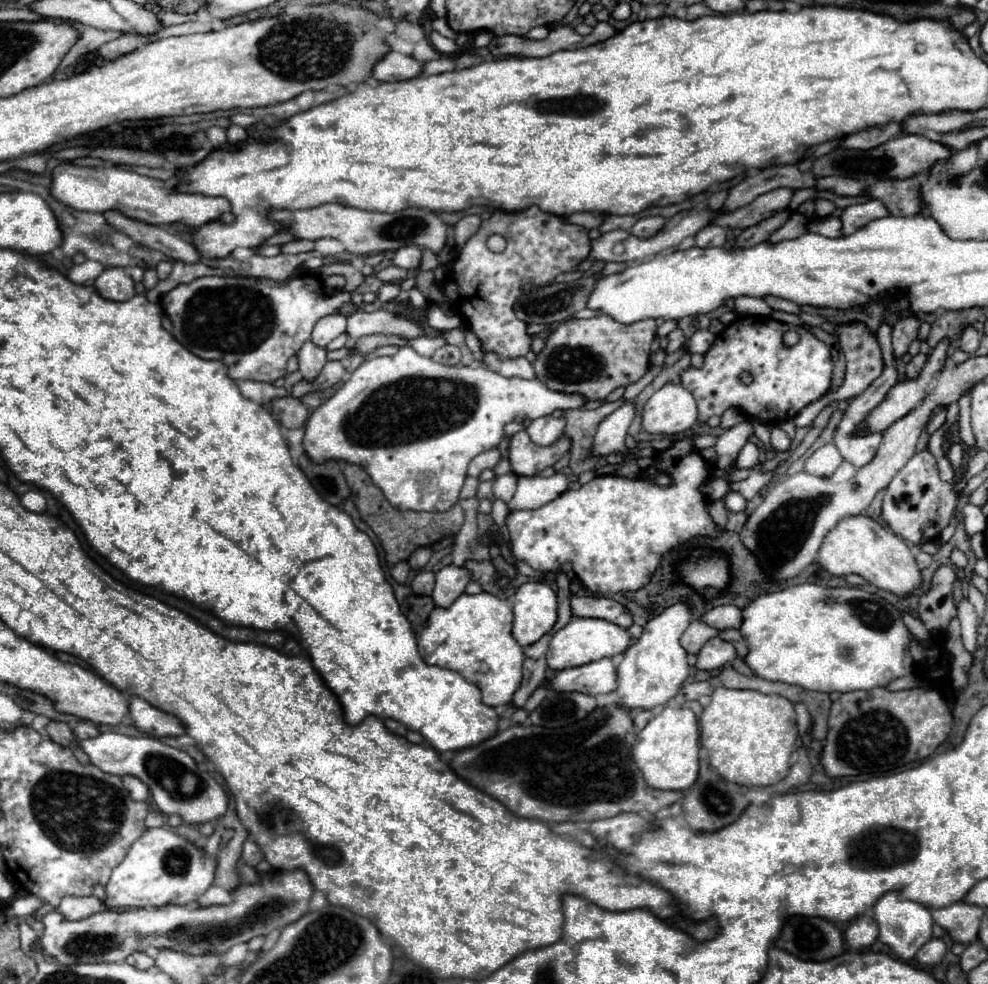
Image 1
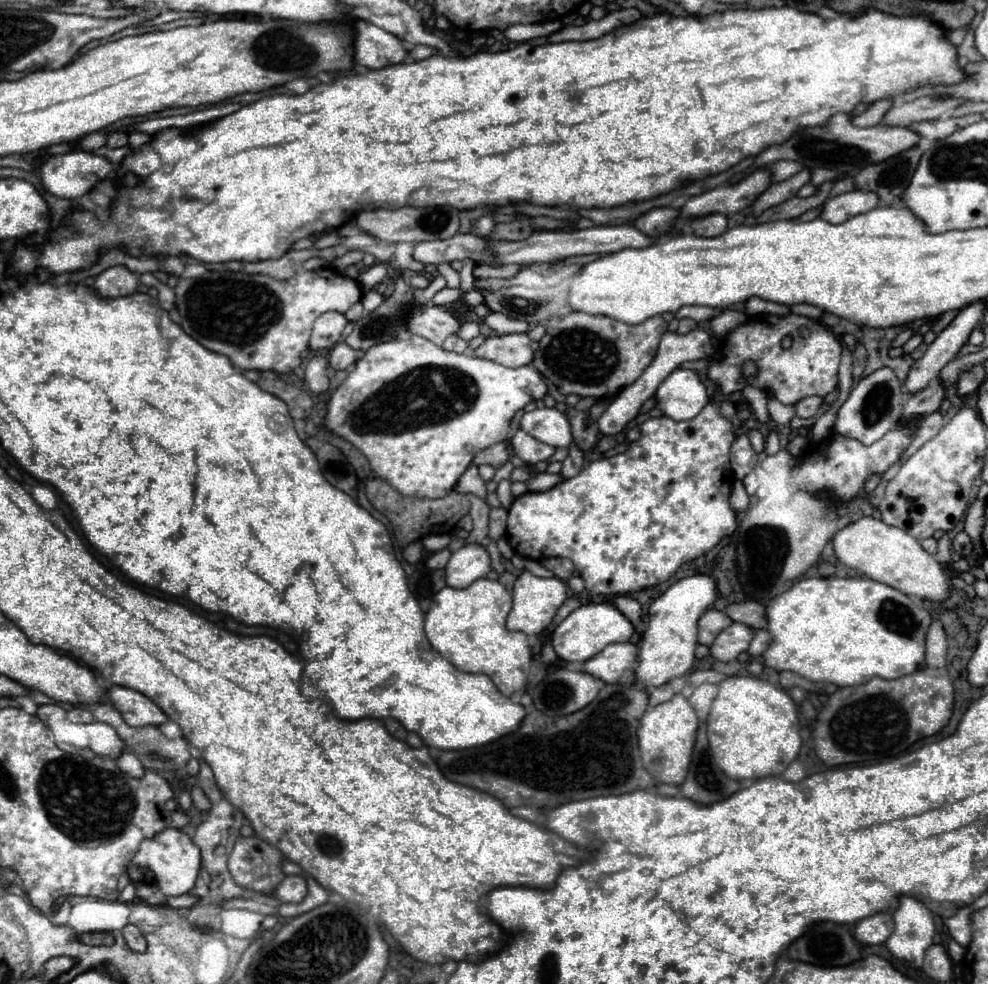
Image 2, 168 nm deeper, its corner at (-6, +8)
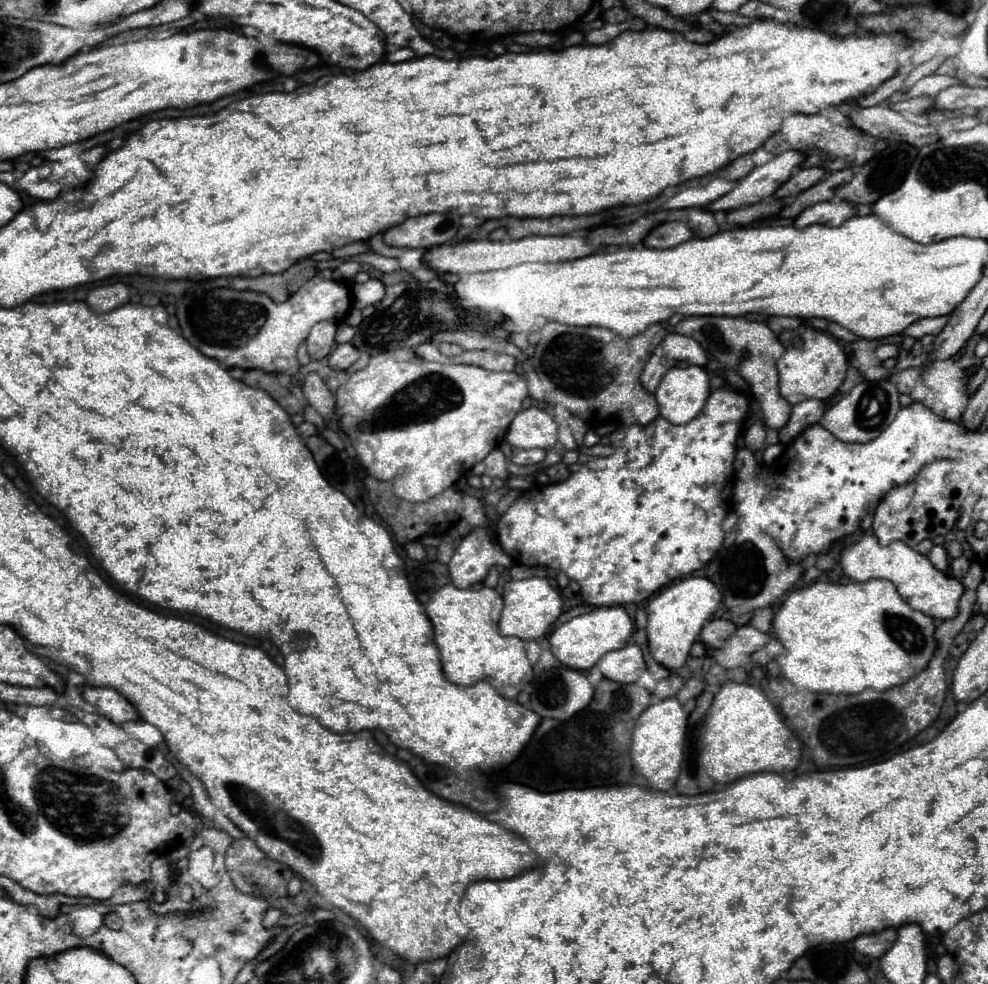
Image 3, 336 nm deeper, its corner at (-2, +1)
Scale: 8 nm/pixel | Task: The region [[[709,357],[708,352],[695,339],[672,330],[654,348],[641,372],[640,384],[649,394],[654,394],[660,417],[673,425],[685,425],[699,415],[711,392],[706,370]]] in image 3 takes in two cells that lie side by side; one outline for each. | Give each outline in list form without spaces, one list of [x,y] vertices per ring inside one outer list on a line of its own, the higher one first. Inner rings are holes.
[[[674,331],[654,348],[640,376],[640,384],[649,394],[654,394],[661,379],[673,367],[707,368],[710,355],[692,337],[680,335]]]
[[[697,366],[673,367],[661,379],[654,393],[654,400],[659,406],[660,417],[667,419],[673,425],[685,425],[699,415],[710,396],[710,392],[710,378],[708,378],[706,368]]]

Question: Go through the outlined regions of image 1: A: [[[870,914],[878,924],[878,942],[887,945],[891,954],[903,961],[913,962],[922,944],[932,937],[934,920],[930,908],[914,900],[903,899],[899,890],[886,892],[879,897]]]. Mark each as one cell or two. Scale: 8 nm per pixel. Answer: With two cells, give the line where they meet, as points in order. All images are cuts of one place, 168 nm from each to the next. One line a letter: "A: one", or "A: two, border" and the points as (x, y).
A: one

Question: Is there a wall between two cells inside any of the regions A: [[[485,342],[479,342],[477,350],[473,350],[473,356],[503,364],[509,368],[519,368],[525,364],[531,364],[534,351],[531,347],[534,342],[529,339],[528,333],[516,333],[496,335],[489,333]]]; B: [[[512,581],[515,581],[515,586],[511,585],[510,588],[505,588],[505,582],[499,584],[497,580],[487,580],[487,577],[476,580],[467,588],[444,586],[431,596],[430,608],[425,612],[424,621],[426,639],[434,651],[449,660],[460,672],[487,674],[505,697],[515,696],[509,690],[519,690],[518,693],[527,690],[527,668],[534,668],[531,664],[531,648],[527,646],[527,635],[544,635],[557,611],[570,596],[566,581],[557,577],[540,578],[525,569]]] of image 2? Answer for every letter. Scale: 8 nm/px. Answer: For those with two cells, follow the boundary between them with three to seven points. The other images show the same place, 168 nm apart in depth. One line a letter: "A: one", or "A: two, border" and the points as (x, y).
A: one
B: two, border (510, 587), (511, 607), (505, 618), (505, 626), (510, 630), (522, 631), (526, 635)

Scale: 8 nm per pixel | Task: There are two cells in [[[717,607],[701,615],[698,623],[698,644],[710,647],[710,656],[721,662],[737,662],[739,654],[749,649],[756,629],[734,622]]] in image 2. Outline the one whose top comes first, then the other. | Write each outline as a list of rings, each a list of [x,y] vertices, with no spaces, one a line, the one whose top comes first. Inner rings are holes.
[[[716,608],[709,609],[701,615],[698,623],[698,644],[710,647],[717,635],[733,624],[733,620],[723,609]]]
[[[734,622],[730,628],[725,628],[717,635],[714,644],[710,646],[710,656],[721,662],[737,662],[739,654],[749,649],[756,629],[747,624]]]

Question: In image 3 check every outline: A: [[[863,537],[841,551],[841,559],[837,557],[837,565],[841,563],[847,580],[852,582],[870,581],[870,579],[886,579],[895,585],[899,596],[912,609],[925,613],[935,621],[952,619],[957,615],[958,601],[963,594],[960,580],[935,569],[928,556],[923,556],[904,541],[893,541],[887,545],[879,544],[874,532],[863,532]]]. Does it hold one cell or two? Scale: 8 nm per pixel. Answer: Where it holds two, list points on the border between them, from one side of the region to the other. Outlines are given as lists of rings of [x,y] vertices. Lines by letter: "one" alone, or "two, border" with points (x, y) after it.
A: one

